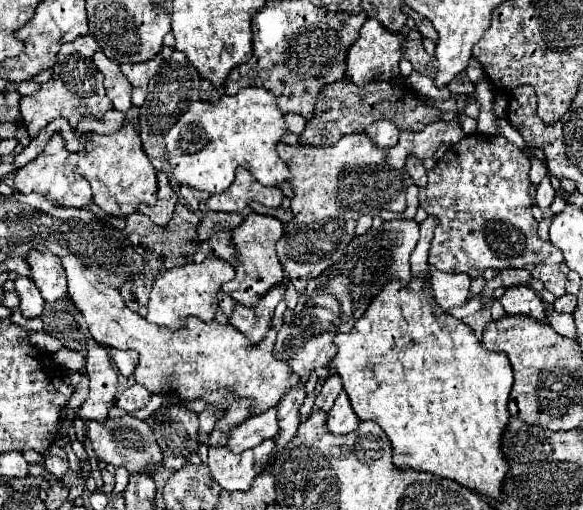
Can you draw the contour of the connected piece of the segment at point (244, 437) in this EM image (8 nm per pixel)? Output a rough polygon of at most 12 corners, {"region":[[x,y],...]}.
{"region":[[275,408],[251,416],[229,430],[227,448],[235,454],[275,438]]}

